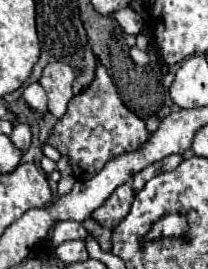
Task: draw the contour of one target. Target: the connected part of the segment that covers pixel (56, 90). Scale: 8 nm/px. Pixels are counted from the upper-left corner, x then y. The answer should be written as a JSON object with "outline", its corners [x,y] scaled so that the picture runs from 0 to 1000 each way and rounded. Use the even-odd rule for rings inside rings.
{"outline":[[[255,230],[226,238],[207,260],[207,283],[188,312],[216,327],[226,364],[236,364],[236,416],[264,439],[313,431],[322,387],[351,364],[341,320],[370,283],[399,275],[389,245],[332,245],[322,230]]]}

